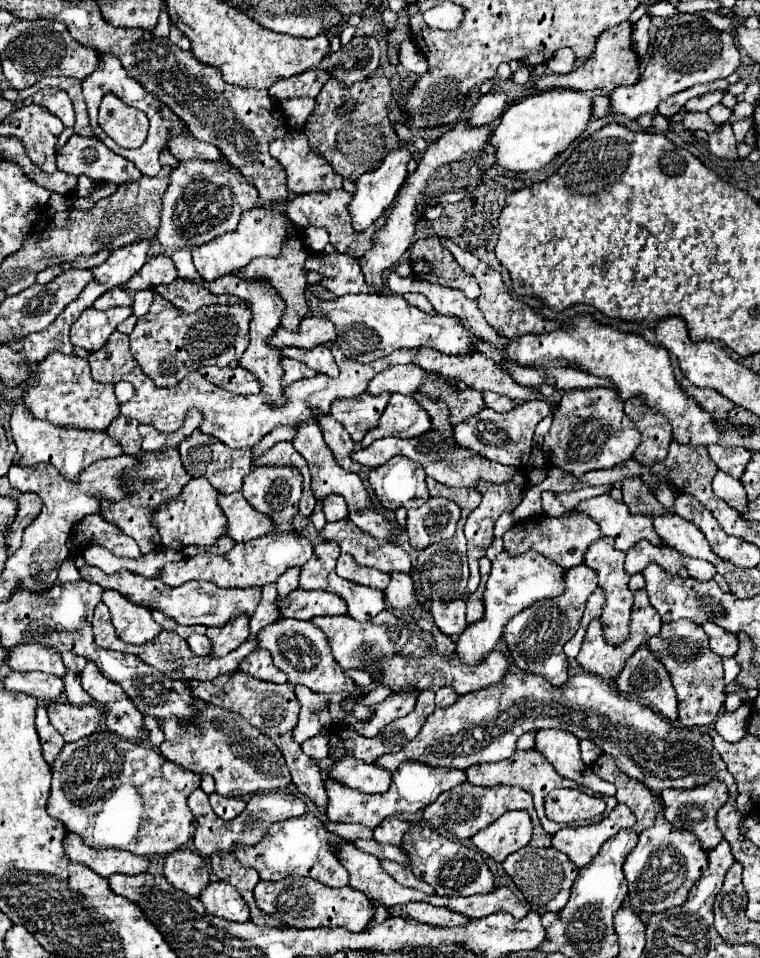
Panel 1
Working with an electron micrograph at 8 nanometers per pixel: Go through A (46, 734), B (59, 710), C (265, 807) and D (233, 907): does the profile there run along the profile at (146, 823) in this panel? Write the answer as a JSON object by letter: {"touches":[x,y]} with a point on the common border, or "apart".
{"A":{"touches":[58,754]},"B":{"touches":[80,738]},"C":{"touches":[191,811]},"D":"apart"}

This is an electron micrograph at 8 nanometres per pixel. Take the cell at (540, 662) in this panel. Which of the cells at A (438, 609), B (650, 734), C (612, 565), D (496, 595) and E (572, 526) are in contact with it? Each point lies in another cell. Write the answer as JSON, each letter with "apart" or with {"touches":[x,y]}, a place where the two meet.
{"A":"apart","B":{"touches":[543,677]},"C":{"touches":[594,571]},"D":{"touches":[534,602]},"E":{"touches":[574,566]}}

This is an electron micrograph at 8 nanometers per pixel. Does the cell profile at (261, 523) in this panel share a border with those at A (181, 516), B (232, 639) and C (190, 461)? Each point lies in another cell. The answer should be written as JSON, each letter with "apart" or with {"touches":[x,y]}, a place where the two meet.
{"A":{"touches":[222,512]},"B":"apart","C":{"touches":[229,493]}}

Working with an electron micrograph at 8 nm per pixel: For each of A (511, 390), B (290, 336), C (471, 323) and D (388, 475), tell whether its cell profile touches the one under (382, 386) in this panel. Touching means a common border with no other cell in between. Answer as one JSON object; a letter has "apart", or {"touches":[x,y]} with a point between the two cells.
{"A":{"touches":[421,368]},"B":"apart","C":"apart","D":"apart"}

